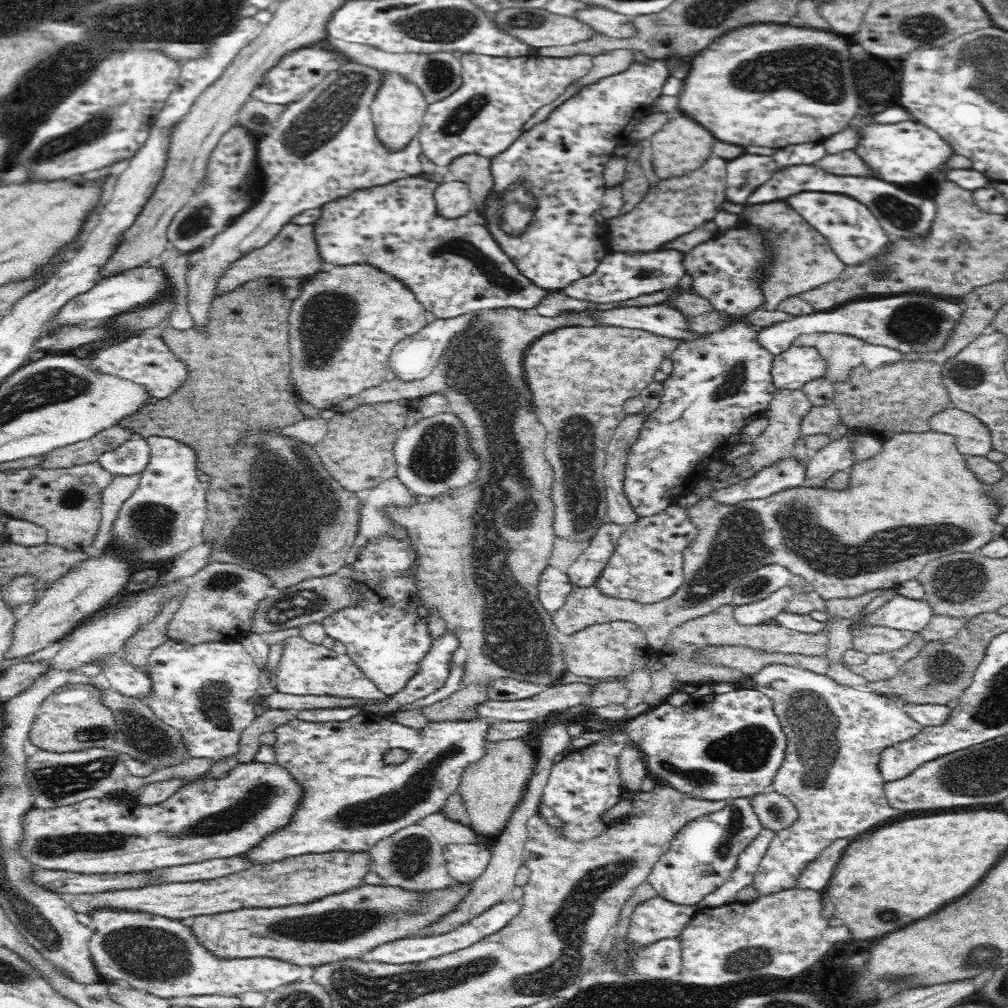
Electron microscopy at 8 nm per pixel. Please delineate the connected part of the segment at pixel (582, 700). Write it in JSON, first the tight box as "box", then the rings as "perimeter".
{"box":[474,684,591,722],"perimeter":[[[566,684],[566,686],[549,686],[540,695],[514,702],[486,700],[478,704],[474,711],[476,716],[491,721],[526,722],[539,720],[550,712],[562,712],[579,705],[587,704],[591,686],[586,684]]]}

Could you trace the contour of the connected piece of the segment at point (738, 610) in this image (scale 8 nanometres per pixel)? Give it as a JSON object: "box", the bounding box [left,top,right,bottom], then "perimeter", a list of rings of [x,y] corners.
{"box":[734,586,794,625],"perimeter":[[[787,586],[770,594],[768,598],[737,606],[734,609],[736,622],[745,625],[764,624],[766,620],[784,611],[793,597],[794,593]]]}

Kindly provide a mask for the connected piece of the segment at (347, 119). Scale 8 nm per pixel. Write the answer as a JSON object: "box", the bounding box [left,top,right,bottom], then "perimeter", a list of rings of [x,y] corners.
{"box":[186,60,422,328],"perimeter":[[[345,60],[336,70],[310,92],[303,95],[302,100],[288,104],[281,112],[276,127],[265,135],[257,144],[257,162],[265,176],[262,198],[249,211],[240,215],[231,226],[226,226],[210,244],[200,250],[203,258],[196,261],[194,268],[186,274],[187,304],[189,313],[195,322],[195,328],[204,328],[208,322],[208,308],[211,306],[212,294],[216,290],[216,280],[228,269],[231,263],[247,256],[251,250],[268,244],[280,233],[280,230],[290,223],[293,217],[314,208],[321,208],[328,202],[347,196],[349,193],[390,184],[395,180],[416,176],[422,171],[420,161],[420,141],[417,135],[399,150],[391,150],[382,144],[375,134],[375,124],[371,113],[371,102],[380,83],[379,71],[356,61]]]}

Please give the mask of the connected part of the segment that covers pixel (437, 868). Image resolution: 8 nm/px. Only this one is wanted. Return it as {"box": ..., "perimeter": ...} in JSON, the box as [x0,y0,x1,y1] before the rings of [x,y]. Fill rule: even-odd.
{"box":[366,823,458,893],"perimeter":[[[419,823],[401,828],[392,836],[380,840],[366,853],[370,857],[368,870],[378,874],[384,886],[398,887],[414,893],[429,893],[444,891],[458,884],[446,868],[443,846],[430,830]]]}

